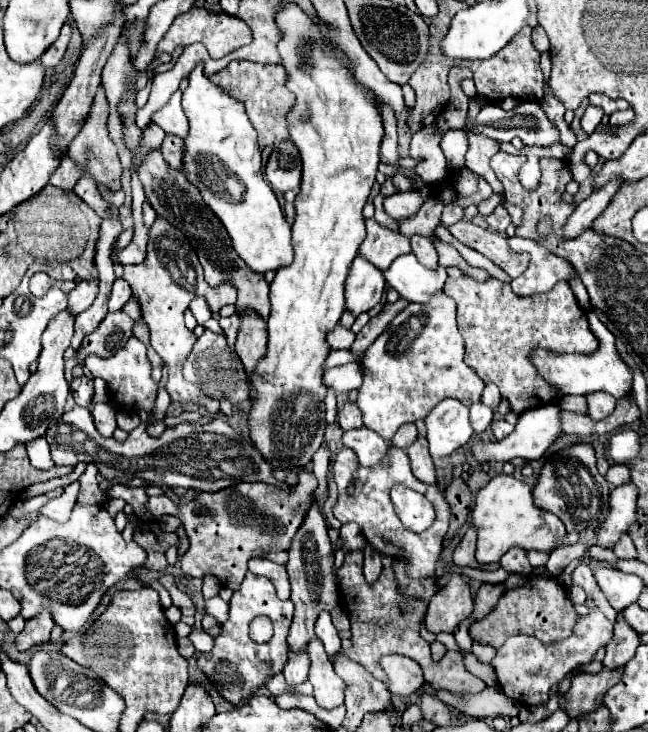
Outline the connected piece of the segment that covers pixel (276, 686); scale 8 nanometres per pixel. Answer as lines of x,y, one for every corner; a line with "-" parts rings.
279,673
279,675
275,675
275,679
271,679
271,683
267,683
267,689
271,691
271,695
281,695
281,693
285,693
287,691
287,681
283,679
283,675

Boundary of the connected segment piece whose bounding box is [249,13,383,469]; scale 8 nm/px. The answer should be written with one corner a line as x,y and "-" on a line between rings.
289,13
287,17
295,17
295,25
279,25
281,41
277,43
279,55
283,59
283,67
287,71
287,89
295,93
295,105
287,113
287,129
291,141
299,149
303,161
303,177
301,191
295,197
297,217
293,223
293,249
295,259
289,267
277,269
277,275
271,283
271,315
267,321
269,345
267,355
261,359
255,369
253,379
253,407
249,413
249,429
251,439
255,441
261,455
271,463
271,467
281,469
299,469
311,463
313,453
323,443
325,433
325,387
321,383
323,377
323,361
331,351
325,339
325,333
333,329
333,325
341,319
345,311
345,279
349,275
349,267
359,253
359,245
365,239
365,219
363,205
367,203
369,191
375,183
377,165
379,165
379,145
383,139
383,123
379,107
375,105
371,89
367,89
355,77
355,61
347,59
341,63
337,55
343,53
337,45
333,51
323,51
325,41
331,39
331,27
319,19
315,23
303,13

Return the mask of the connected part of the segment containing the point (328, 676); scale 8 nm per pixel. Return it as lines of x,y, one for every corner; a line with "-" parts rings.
313,637
309,641
309,655
311,655
311,669
309,669
309,681
313,685
313,697
319,707
323,709
335,709
343,705
345,699
345,683
339,675
333,671
333,663
327,657
323,643

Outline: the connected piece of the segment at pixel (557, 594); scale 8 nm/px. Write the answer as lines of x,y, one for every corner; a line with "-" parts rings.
527,575
527,581
523,587
505,591
499,597
499,603
493,607
493,611
485,619
471,623
469,635
473,637
473,641
491,645
495,649
499,649
507,637
513,637
519,633
533,635
541,643
551,645
551,643
563,641
571,635
573,623
577,617
579,615
575,613
573,603
569,601
569,595
567,595
567,589
563,587
563,583
555,581
555,577
541,579
535,575

